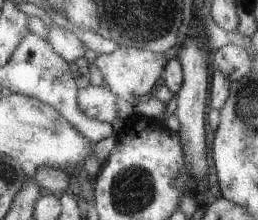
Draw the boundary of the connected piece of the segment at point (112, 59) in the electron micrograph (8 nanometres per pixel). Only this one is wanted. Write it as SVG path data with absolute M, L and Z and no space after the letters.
M118 46L112 53L97 55L94 64L104 76L105 82L109 84L109 89L117 97L124 98L134 105L140 97L151 93L154 86L161 83L162 72L169 58L170 54L164 55L149 49Z

